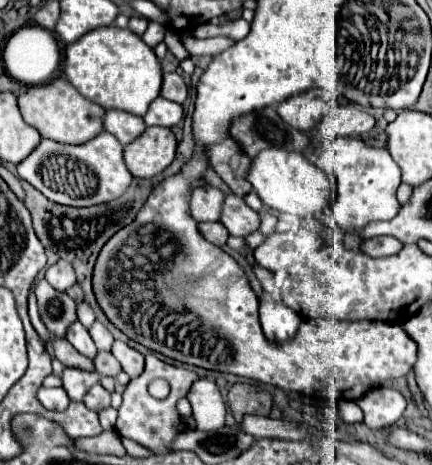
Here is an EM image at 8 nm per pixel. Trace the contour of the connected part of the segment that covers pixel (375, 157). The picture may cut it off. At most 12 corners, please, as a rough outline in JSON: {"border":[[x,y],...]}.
{"border":[[340,137],[334,219],[344,229],[398,213],[400,167]]}

